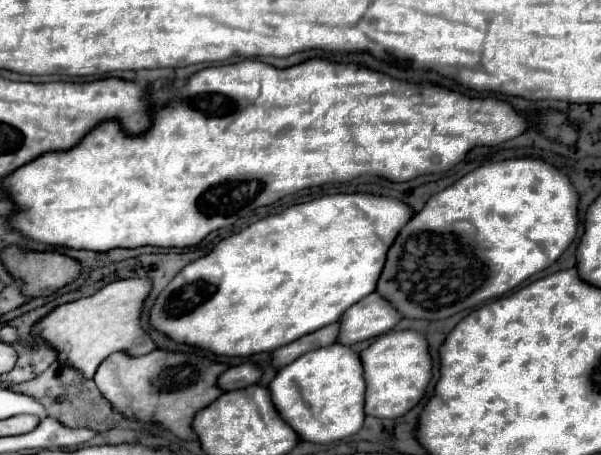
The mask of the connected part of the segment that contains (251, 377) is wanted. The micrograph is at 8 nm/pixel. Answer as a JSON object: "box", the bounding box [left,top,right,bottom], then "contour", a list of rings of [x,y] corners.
{"box":[219,362,261,390],"contour":[[[243,362],[239,366],[231,366],[219,378],[219,388],[223,390],[237,390],[247,388],[249,384],[257,384],[261,378],[261,368],[255,362]]]}

